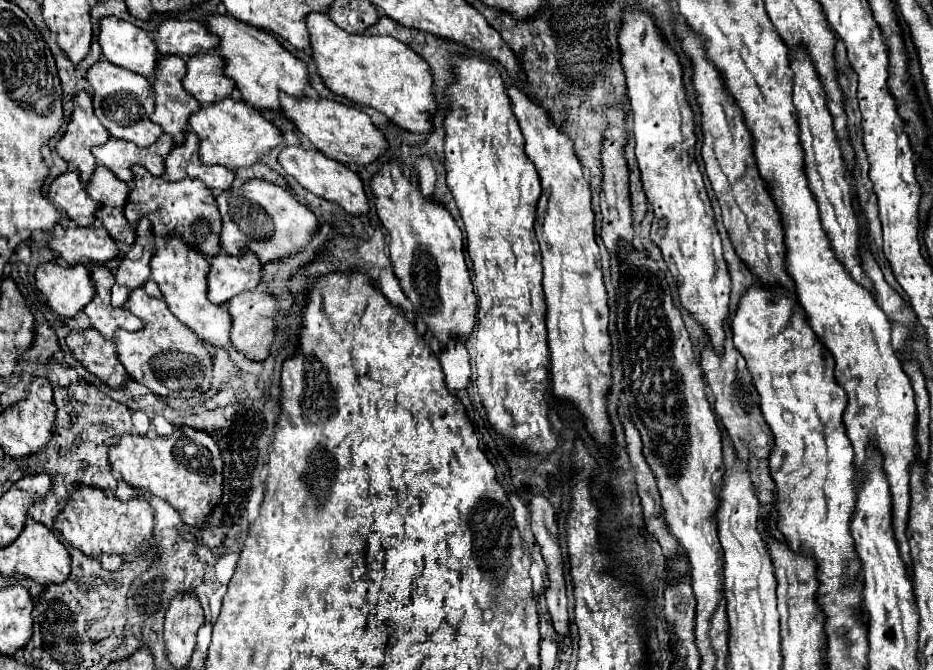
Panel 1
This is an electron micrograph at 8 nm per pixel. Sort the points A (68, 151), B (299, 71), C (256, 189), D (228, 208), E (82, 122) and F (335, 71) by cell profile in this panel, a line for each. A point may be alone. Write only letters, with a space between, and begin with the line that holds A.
A E
B
C D
F

